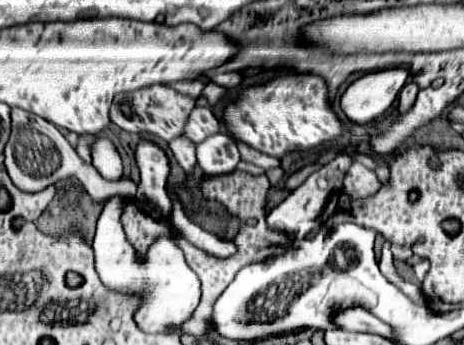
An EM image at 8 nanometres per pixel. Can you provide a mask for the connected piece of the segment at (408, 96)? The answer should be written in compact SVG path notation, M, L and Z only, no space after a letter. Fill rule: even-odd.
M412 82L402 88L402 92L400 92L400 106L398 106L400 112L406 112L406 110L412 106L416 94L418 94L418 86L412 84Z

